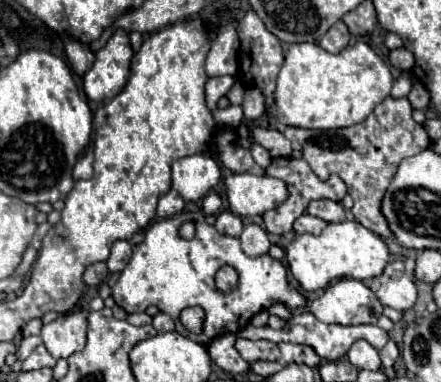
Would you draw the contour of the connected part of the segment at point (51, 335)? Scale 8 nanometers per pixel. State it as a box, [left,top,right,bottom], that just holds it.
[41,310,87,358]

